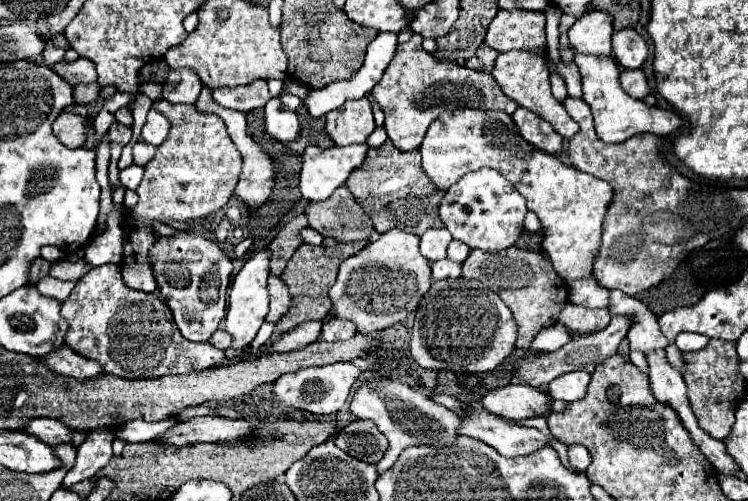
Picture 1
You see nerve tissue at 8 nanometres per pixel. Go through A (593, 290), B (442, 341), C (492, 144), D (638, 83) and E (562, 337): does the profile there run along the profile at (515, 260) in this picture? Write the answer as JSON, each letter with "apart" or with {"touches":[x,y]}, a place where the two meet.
{"A":{"touches":[567,292]},"B":{"touches":[500,299]},"C":{"touches":[555,269]},"D":"apart","E":{"touches":[539,331]}}

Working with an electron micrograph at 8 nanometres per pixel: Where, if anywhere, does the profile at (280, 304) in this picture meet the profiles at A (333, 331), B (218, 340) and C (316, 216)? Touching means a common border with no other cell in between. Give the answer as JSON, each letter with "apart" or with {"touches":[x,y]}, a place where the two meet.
{"A":"apart","B":"apart","C":"apart"}

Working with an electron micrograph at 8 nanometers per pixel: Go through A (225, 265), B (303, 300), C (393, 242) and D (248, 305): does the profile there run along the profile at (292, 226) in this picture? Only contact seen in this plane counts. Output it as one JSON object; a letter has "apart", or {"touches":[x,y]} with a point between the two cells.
{"A":"apart","B":{"touches":[289,259]},"C":"apart","D":{"touches":[269,260]}}

